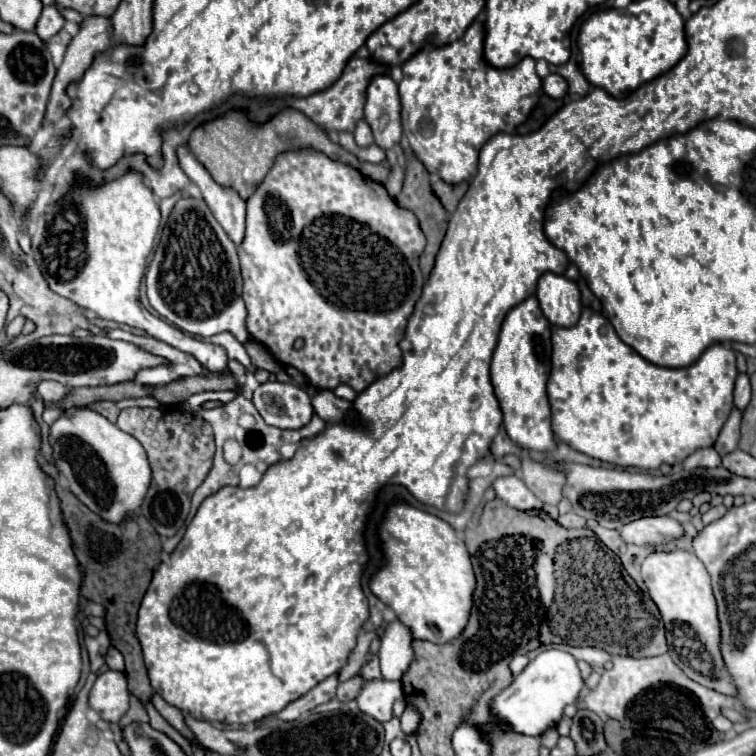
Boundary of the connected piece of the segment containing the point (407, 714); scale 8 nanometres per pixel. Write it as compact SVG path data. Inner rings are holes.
M406 706L404 714L402 714L402 732L404 734L414 734L416 728L420 724L420 716L412 706Z

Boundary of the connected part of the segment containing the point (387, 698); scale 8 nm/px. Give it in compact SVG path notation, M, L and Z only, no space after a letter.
M364 680L364 686L360 688L356 702L364 714L370 714L378 722L386 722L392 718L392 704L398 698L404 698L400 682Z

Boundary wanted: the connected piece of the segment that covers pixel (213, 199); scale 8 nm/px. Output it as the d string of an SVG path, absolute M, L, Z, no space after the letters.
M178 146L176 154L178 154L180 168L200 188L216 220L222 224L222 228L228 232L234 244L240 244L240 240L244 238L246 200L242 200L234 188L218 184L204 168L204 164L196 160L196 156L190 152L188 146Z

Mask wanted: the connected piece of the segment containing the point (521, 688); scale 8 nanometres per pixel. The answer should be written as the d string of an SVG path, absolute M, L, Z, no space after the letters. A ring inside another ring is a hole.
M544 650L530 660L530 664L514 678L514 682L492 700L492 714L498 722L504 722L514 732L538 736L546 728L552 728L560 722L564 706L574 704L582 688L584 680L580 676L576 658L564 650Z

